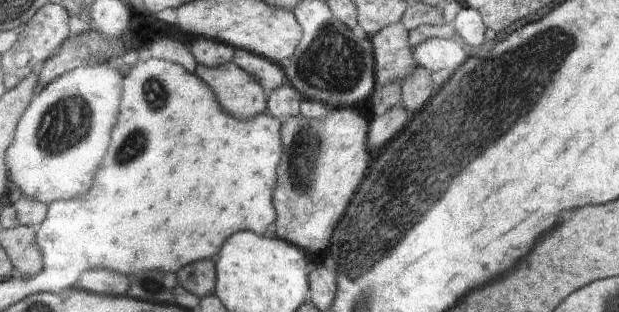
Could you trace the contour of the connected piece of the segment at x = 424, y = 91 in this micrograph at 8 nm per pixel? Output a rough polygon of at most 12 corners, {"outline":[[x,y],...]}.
{"outline":[[418,65],[401,82],[401,104],[414,116],[437,92],[431,71]]}

